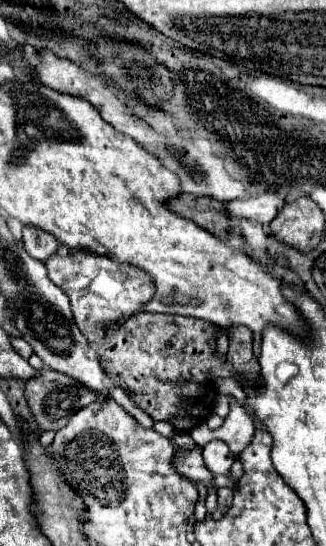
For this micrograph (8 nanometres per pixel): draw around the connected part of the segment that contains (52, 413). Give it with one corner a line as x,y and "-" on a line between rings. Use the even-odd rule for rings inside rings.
45,370
37,378
27,380
25,398
27,398
33,420
37,422
39,430
61,430
69,422
73,412
95,402
93,394
89,394
89,390
85,390
85,386
81,386
79,382
73,382
73,378
69,378
65,374
57,374
53,370

